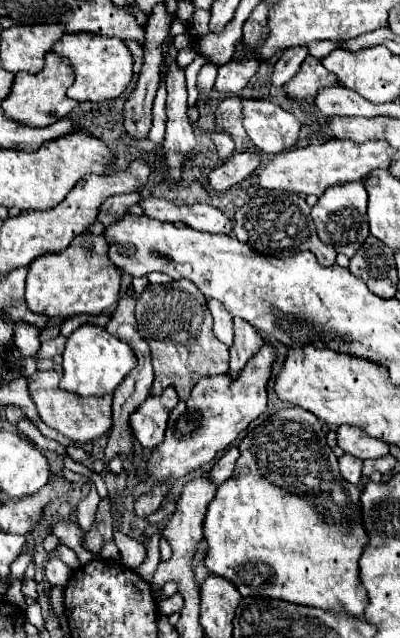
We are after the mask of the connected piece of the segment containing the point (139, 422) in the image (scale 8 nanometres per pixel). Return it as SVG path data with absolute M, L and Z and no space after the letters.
M173 387L158 397L148 397L132 415L130 425L134 437L144 449L154 449L164 441L164 431L168 423L168 410L171 411L179 402Z

